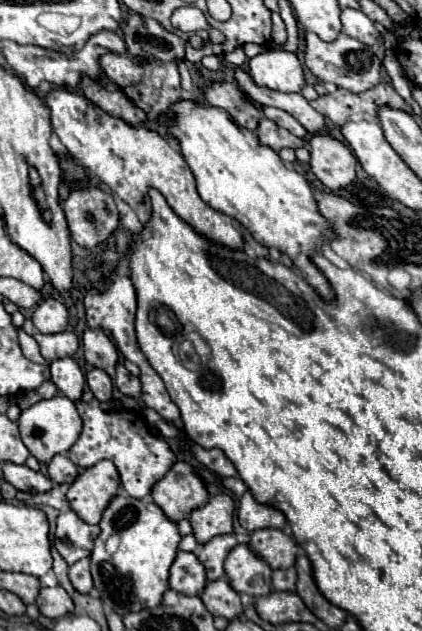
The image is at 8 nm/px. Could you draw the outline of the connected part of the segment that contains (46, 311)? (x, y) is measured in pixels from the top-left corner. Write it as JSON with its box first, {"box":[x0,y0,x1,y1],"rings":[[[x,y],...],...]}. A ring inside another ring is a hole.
{"box":[32,298,68,334],"rings":[[[46,298],[36,306],[36,310],[32,314],[32,322],[34,322],[36,330],[42,334],[64,332],[64,328],[68,326],[68,312],[66,312],[64,304],[60,304],[58,300]]]}

